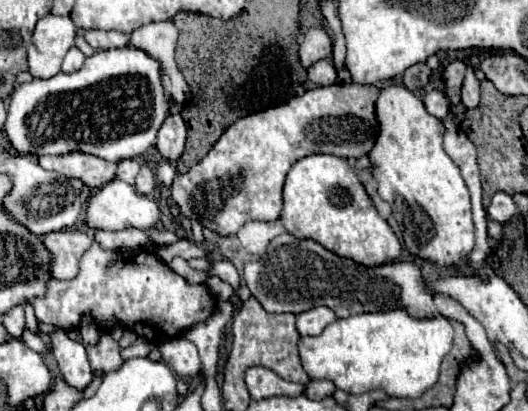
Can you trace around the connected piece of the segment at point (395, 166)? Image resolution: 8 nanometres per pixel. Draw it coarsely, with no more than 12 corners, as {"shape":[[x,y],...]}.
{"shape":[[406,86],[368,154],[410,254],[464,264],[470,194],[442,122]]}

